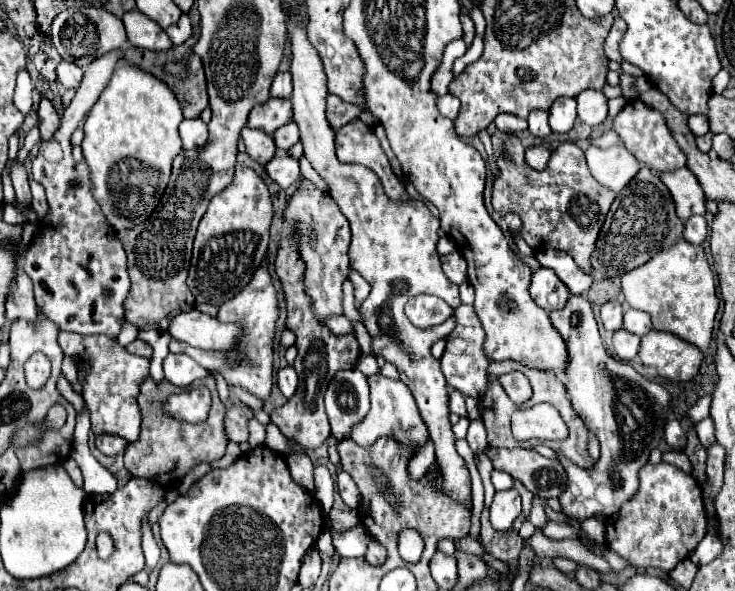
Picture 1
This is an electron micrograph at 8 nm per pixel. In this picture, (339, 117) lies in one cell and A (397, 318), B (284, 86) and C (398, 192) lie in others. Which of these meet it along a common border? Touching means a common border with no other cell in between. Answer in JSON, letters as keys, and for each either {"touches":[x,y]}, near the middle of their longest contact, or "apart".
{"A":{"touches":[326,116]},"B":"apart","C":{"touches":[346,123]}}

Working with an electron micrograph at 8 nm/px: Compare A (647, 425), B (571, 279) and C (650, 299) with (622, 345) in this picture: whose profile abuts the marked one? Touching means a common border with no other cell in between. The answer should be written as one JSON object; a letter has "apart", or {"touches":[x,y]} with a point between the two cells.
{"A":{"touches":[620,359]},"B":"apart","C":"apart"}

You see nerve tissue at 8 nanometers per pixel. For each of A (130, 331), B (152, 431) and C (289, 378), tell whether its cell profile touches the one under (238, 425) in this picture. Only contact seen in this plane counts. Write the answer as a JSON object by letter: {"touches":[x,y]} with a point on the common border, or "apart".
{"A":"apart","B":{"touches":[223,427]},"C":"apart"}

